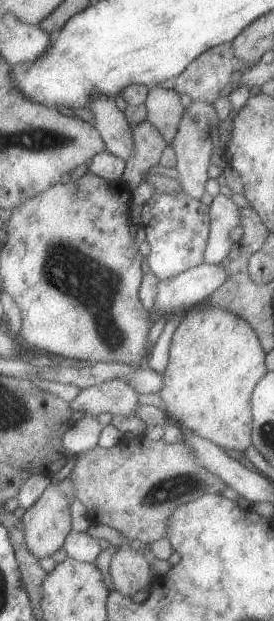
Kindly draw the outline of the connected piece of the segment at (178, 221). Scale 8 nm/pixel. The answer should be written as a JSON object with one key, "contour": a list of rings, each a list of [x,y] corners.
{"contour":[[[155,192],[143,205],[140,227],[144,228],[151,249],[149,270],[159,280],[170,280],[203,263],[210,234],[210,206],[187,194]]]}

